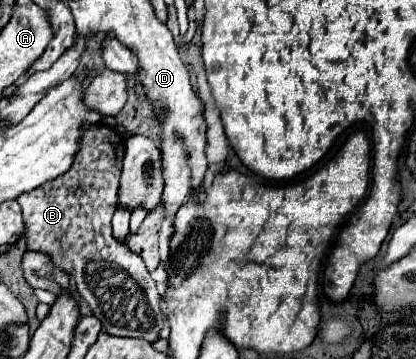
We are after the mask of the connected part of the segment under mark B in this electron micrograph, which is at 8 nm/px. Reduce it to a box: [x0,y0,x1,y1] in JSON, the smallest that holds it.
[18,124,166,342]

